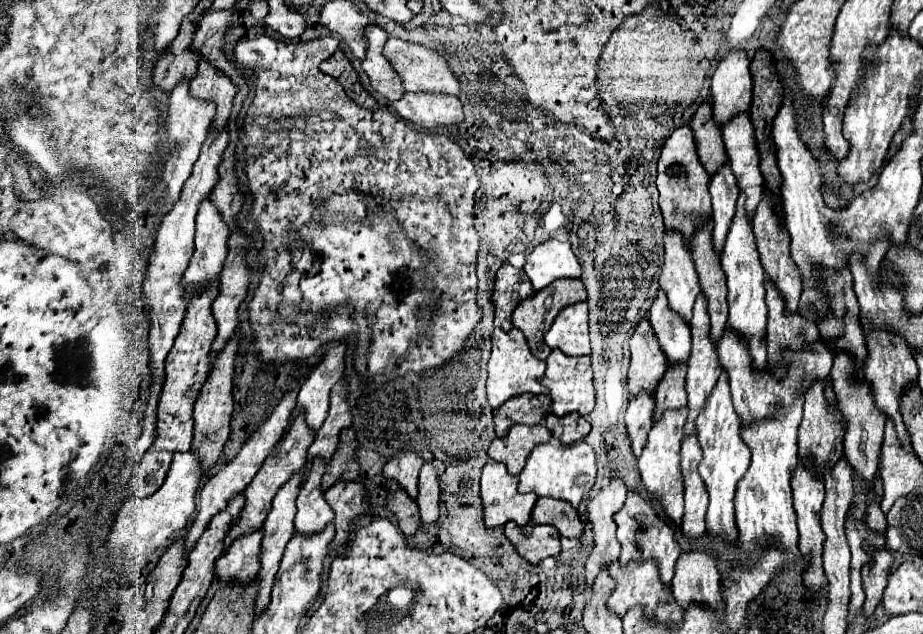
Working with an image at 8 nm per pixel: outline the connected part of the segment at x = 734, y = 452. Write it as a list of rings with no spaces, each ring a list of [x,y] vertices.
[[[723,371],[713,393],[709,395],[707,407],[697,419],[697,437],[701,443],[703,459],[699,463],[699,475],[707,487],[709,493],[709,509],[707,509],[707,533],[713,539],[723,539],[731,545],[737,541],[737,527],[735,527],[735,513],[733,513],[733,499],[737,491],[737,483],[743,479],[743,475],[749,469],[749,459],[751,451],[745,445],[745,441],[739,435],[739,417],[733,409],[731,403],[731,393],[729,393],[729,379],[727,373]]]

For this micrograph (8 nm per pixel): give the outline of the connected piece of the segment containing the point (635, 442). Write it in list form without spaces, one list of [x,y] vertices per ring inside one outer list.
[[[639,393],[637,399],[633,399],[627,407],[625,425],[627,425],[635,459],[641,457],[641,451],[645,449],[645,443],[647,443],[649,429],[653,427],[651,413],[653,413],[653,397],[649,393]]]

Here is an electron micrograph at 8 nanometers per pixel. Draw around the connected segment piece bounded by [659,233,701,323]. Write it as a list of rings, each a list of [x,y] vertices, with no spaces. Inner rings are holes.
[[[665,233],[665,261],[659,285],[669,299],[669,309],[689,323],[691,309],[701,289],[697,285],[691,253],[681,245],[681,237],[669,237],[669,233]]]

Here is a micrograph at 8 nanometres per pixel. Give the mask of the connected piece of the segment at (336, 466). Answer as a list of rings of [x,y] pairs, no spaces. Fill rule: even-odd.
[[[345,429],[335,455],[327,463],[327,471],[321,481],[323,491],[327,491],[331,485],[335,485],[339,481],[353,481],[359,477],[359,465],[355,463],[357,461],[355,447],[357,447],[357,441],[355,441],[353,431]]]

